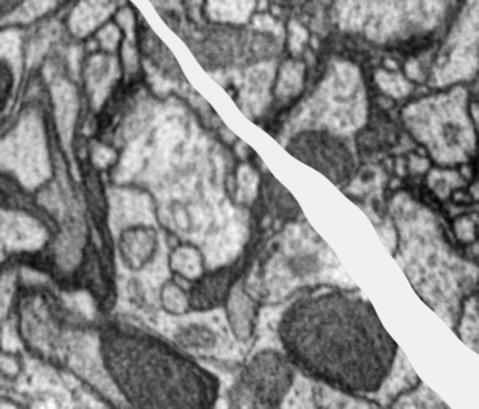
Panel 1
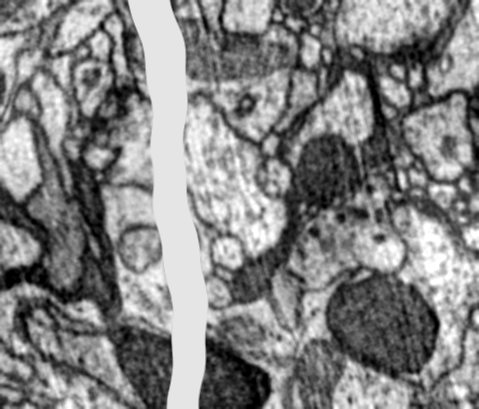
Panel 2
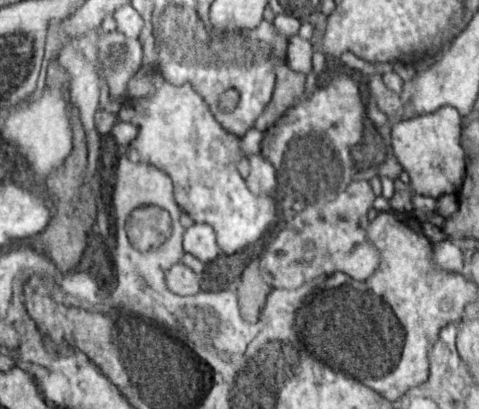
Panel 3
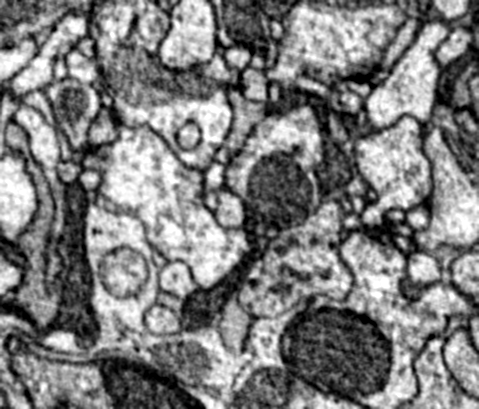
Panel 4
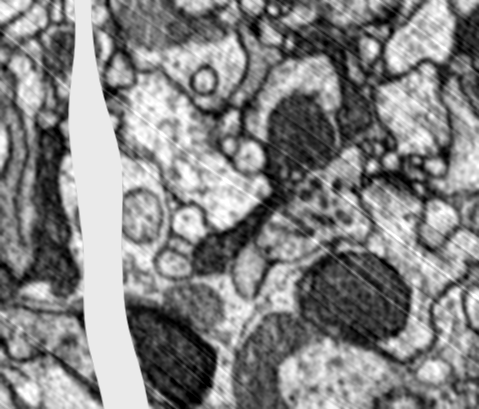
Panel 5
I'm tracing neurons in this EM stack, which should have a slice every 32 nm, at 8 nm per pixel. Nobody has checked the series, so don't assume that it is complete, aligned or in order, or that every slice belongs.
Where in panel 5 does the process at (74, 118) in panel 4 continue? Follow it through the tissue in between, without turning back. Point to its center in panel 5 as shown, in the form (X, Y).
(68, 53)

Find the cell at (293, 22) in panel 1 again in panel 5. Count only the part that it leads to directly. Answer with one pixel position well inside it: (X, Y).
(268, 34)

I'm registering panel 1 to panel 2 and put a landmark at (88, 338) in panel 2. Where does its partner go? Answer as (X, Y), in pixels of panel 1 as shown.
(78, 335)

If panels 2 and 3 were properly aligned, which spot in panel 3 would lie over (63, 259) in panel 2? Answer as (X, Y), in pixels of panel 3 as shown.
(69, 230)

